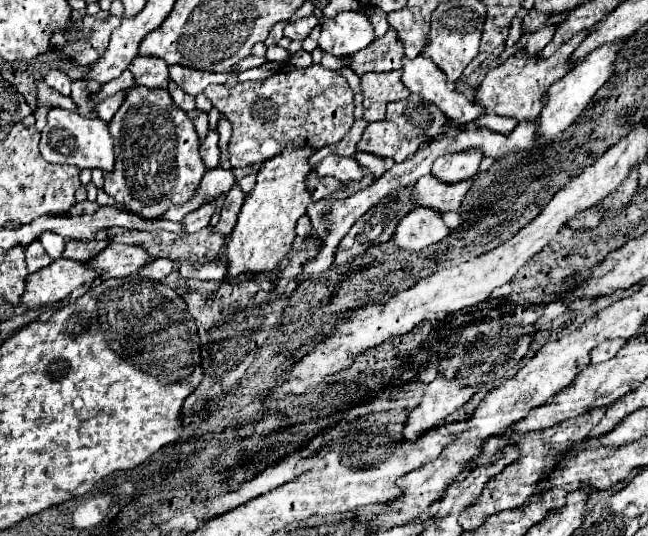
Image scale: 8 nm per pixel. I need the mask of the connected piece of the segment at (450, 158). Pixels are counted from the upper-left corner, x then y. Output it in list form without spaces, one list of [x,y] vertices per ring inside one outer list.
[[[469,149],[461,153],[447,153],[435,159],[431,173],[445,183],[459,183],[471,179],[479,171],[479,163],[485,155],[481,149]]]

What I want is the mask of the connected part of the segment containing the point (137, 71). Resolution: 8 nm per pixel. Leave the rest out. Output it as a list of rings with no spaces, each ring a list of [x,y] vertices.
[[[137,55],[131,61],[129,71],[133,73],[137,85],[143,85],[143,87],[149,87],[149,89],[167,89],[169,65],[163,59]]]

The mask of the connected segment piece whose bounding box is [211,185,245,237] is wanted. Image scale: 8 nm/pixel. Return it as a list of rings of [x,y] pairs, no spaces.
[[[233,185],[231,191],[227,193],[227,201],[225,201],[225,205],[223,205],[223,213],[221,213],[219,223],[217,223],[215,227],[211,227],[213,233],[221,233],[223,237],[231,235],[231,231],[233,231],[233,227],[235,227],[235,221],[237,221],[237,215],[239,215],[239,211],[241,211],[243,199],[245,199],[245,195],[241,193],[239,185]]]

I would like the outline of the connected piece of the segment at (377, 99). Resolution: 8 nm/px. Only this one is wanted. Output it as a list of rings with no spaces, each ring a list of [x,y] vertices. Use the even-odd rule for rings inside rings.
[[[401,71],[365,73],[361,77],[361,87],[365,95],[365,101],[363,101],[365,121],[383,121],[387,103],[401,101],[411,95],[401,81]]]

